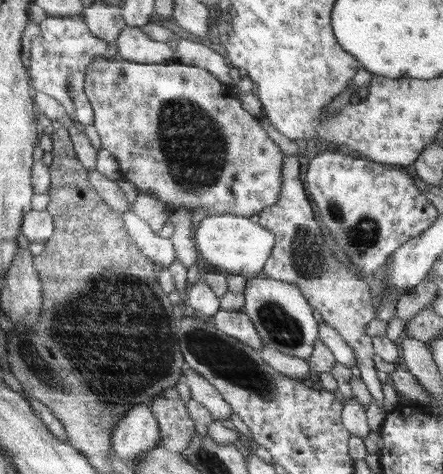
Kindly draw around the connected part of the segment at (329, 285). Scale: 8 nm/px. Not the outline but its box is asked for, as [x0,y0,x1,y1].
[259,156,388,418]

